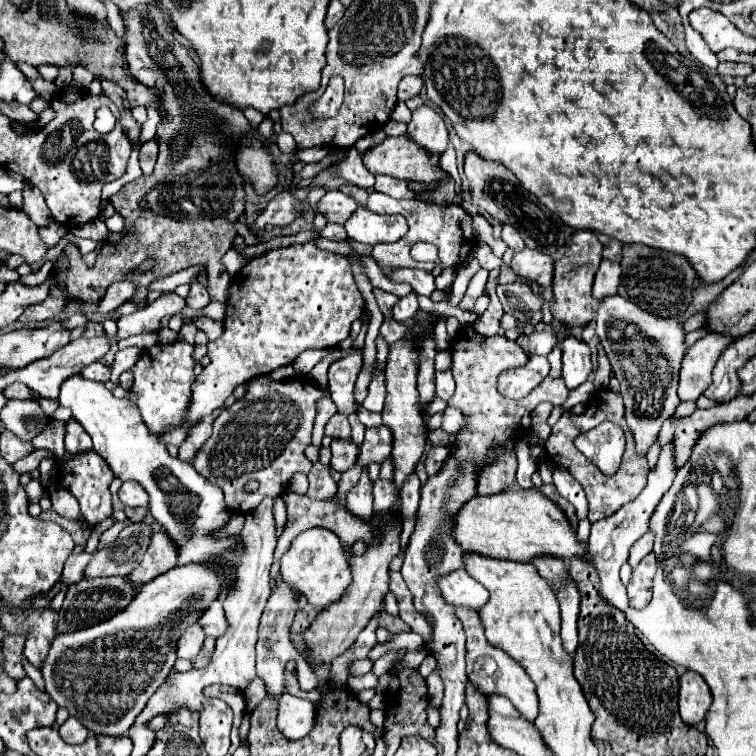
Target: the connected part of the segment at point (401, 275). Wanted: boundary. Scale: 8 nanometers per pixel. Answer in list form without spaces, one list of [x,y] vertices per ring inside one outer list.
[[[401,270],[401,272],[385,272],[391,280],[395,282],[407,282],[411,284],[411,288],[417,292],[417,294],[423,294],[423,296],[431,296],[431,292],[435,290],[435,278],[431,272],[425,272],[425,270]]]

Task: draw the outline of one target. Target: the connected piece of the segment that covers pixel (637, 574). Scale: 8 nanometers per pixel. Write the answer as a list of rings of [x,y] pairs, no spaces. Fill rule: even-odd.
[[[647,554],[637,568],[633,568],[631,582],[627,586],[629,594],[629,606],[633,608],[645,608],[651,600],[651,586],[653,586],[653,576],[657,570],[657,560],[655,554]]]

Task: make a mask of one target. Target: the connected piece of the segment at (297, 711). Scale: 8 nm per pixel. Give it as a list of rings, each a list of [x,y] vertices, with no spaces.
[[[291,694],[281,696],[277,726],[289,740],[303,738],[305,734],[309,734],[313,724],[315,724],[315,704],[313,702],[295,698]]]

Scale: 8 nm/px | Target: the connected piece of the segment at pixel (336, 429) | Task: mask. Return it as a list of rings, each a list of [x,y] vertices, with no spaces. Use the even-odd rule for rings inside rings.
[[[339,412],[333,414],[325,426],[325,436],[335,438],[335,440],[349,440],[351,438],[351,426],[349,426],[347,416],[343,416]]]

